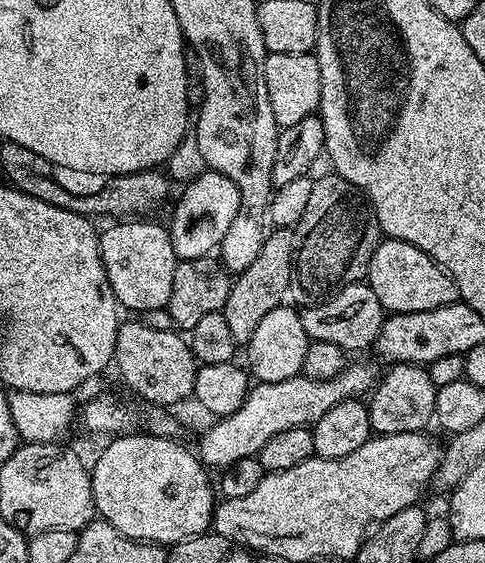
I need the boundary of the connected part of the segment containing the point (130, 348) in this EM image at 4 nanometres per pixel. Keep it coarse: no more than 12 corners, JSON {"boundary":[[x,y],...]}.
{"boundary":[[119,322],[113,366],[140,398],[170,409],[199,368],[177,330]]}

